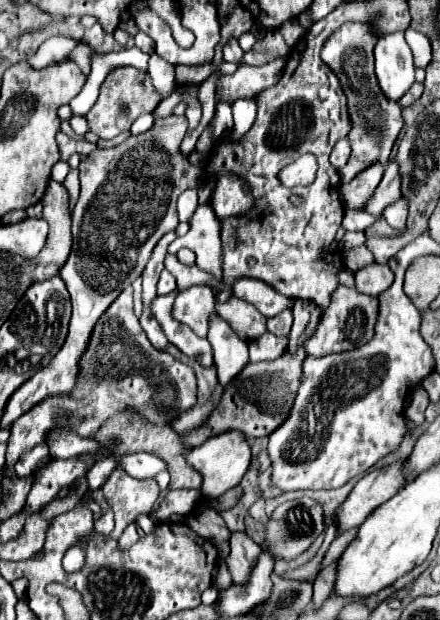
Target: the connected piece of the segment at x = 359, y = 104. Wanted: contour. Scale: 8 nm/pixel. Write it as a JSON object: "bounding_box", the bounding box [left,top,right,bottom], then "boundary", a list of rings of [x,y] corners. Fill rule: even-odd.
{"bounding_box":[321,22,403,182],"boundary":[[[347,22],[341,30],[329,36],[329,42],[325,42],[321,50],[323,62],[337,74],[341,88],[345,90],[347,108],[351,116],[351,132],[347,134],[351,142],[351,158],[345,164],[345,168],[339,172],[341,182],[351,182],[361,170],[365,170],[365,166],[371,166],[373,162],[387,164],[393,142],[397,140],[397,134],[403,128],[399,102],[389,102],[389,98],[381,94],[377,86],[377,78],[373,74],[375,42],[377,38],[371,34],[369,26],[361,22]]]}

